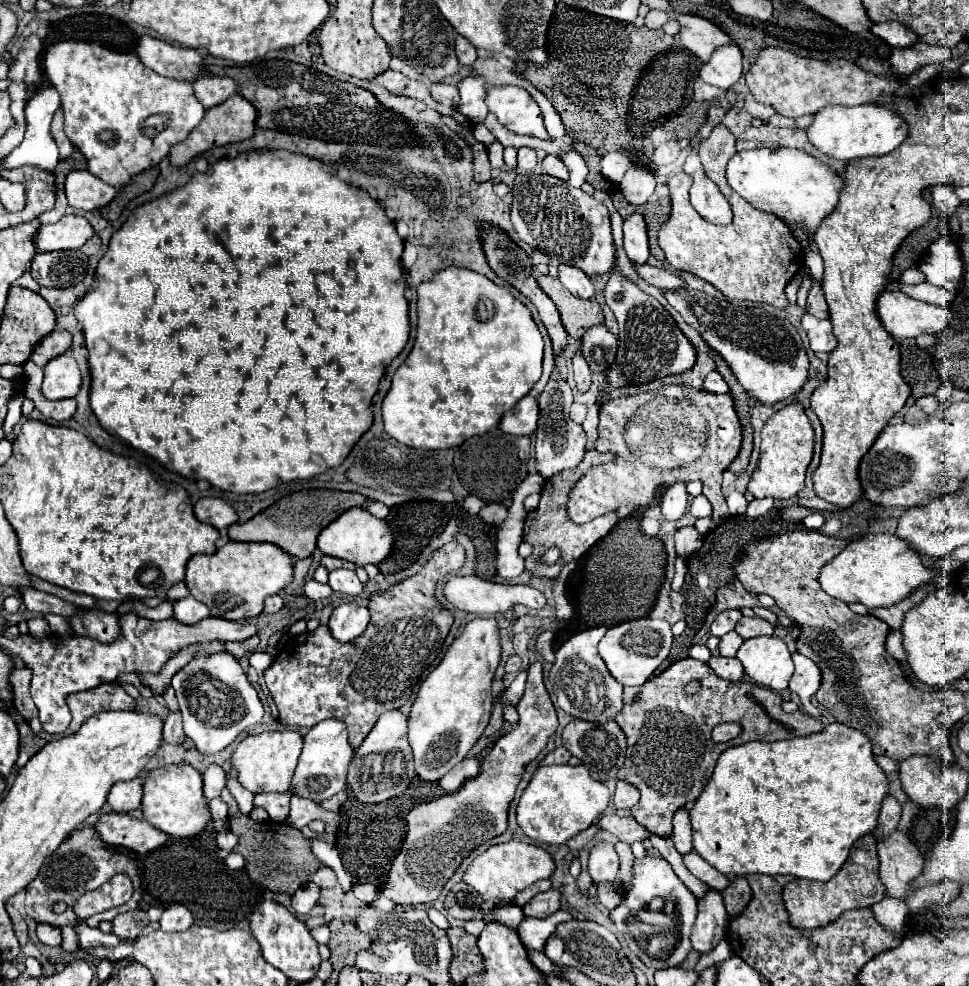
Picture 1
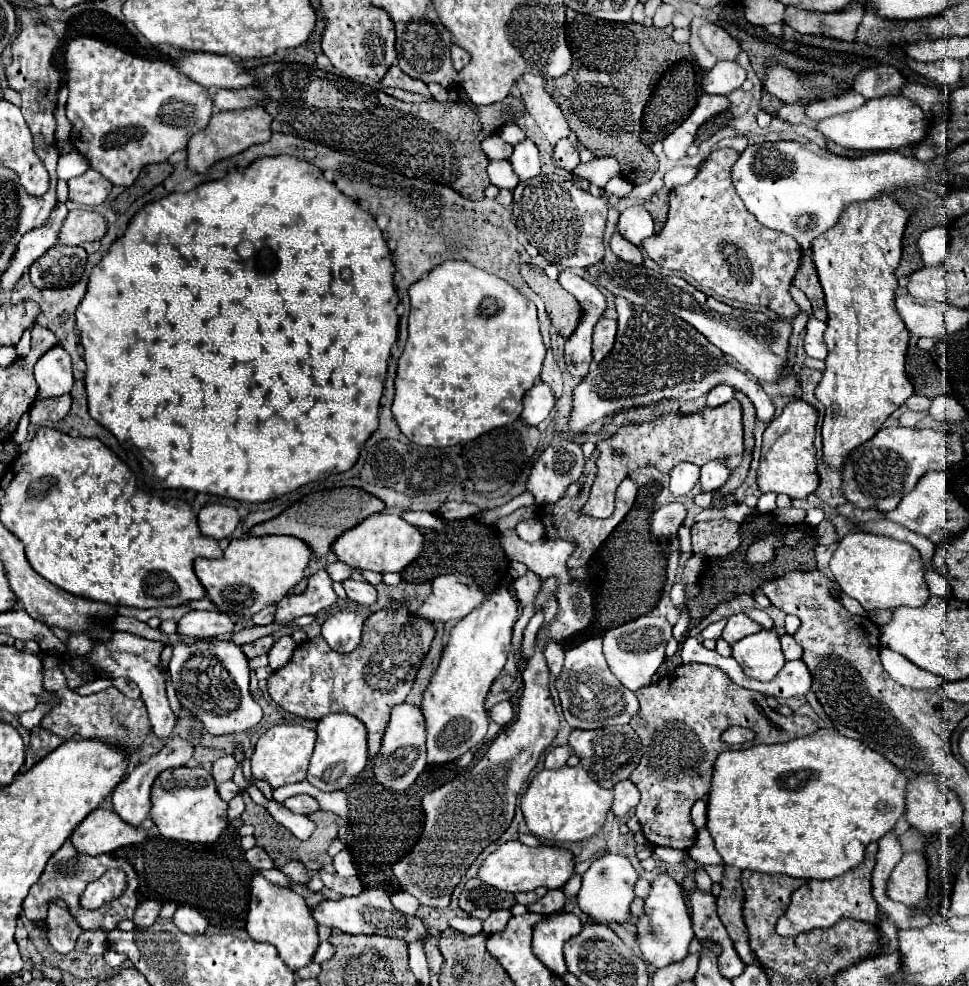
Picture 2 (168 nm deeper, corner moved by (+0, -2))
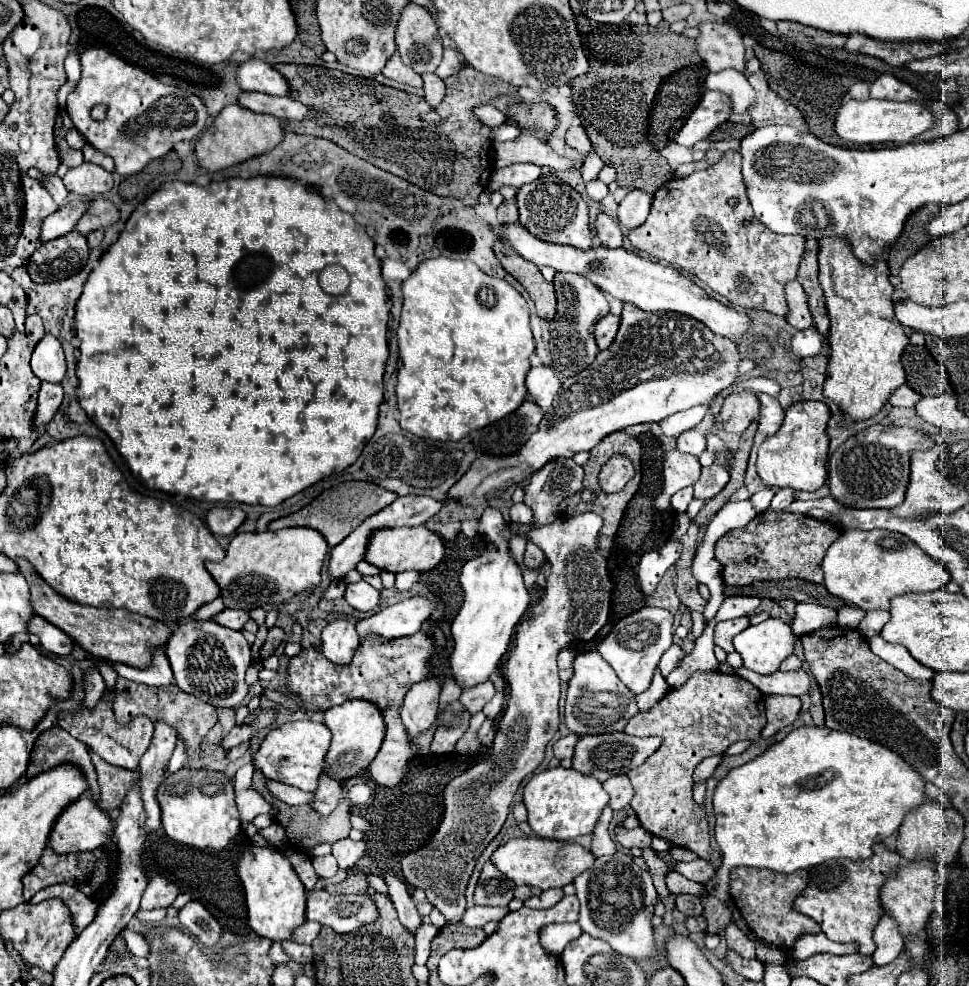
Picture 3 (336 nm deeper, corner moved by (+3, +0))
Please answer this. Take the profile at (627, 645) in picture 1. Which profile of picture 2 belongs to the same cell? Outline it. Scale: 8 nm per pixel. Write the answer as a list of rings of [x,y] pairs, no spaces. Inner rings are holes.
[[[640,616],[628,624],[608,630],[602,636],[602,640],[604,640],[604,656],[610,666],[610,672],[628,690],[638,690],[648,686],[652,682],[652,676],[664,662],[664,650],[670,636],[672,636],[670,622],[666,618],[652,618],[652,616]]]

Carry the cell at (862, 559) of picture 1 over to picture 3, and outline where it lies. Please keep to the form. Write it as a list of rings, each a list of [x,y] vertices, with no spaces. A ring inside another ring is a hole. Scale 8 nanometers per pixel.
[[[843,530],[843,534],[827,548],[821,568],[825,576],[825,588],[833,596],[839,596],[861,610],[889,610],[891,598],[907,592],[931,592],[945,586],[949,580],[949,570],[945,564],[939,564],[929,554],[921,552],[921,548],[907,536],[889,530]]]

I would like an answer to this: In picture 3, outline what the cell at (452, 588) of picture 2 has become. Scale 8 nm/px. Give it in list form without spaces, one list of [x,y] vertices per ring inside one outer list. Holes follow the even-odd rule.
[[[415,596],[399,604],[381,608],[373,616],[359,620],[355,628],[361,640],[373,636],[393,640],[393,638],[415,634],[431,614],[433,614],[433,602]]]

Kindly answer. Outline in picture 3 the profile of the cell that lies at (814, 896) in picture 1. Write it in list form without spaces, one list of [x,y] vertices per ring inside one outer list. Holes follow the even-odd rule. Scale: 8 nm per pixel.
[[[875,844],[873,856],[869,860],[829,860],[825,864],[813,866],[809,870],[809,888],[805,888],[803,894],[795,900],[795,908],[801,914],[817,920],[817,924],[829,940],[841,944],[853,942],[859,954],[873,956],[873,930],[883,916],[879,890],[885,884],[885,880],[897,872],[899,864],[901,856],[897,856],[897,852],[887,850],[885,844]]]

